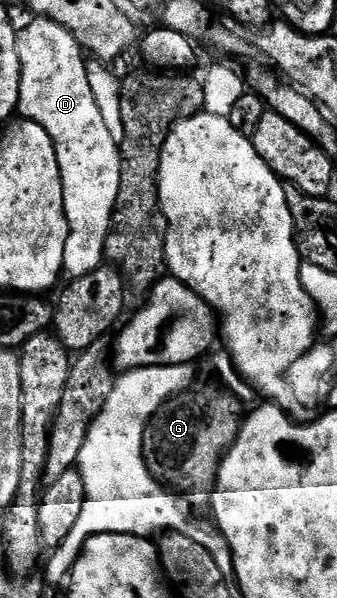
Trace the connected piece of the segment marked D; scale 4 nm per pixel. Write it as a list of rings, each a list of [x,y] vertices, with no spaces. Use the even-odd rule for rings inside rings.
[[[38,16],[31,21],[29,25],[22,26],[17,35],[16,49],[21,65],[17,109],[24,118],[43,125],[55,145],[55,153],[59,157],[59,173],[63,181],[63,205],[69,226],[67,249],[63,249],[64,274],[74,280],[87,277],[87,273],[106,262],[105,242],[113,224],[115,201],[119,197],[121,149],[107,130],[95,95],[91,93],[84,48],[78,45],[74,35],[65,26],[49,16]]]

